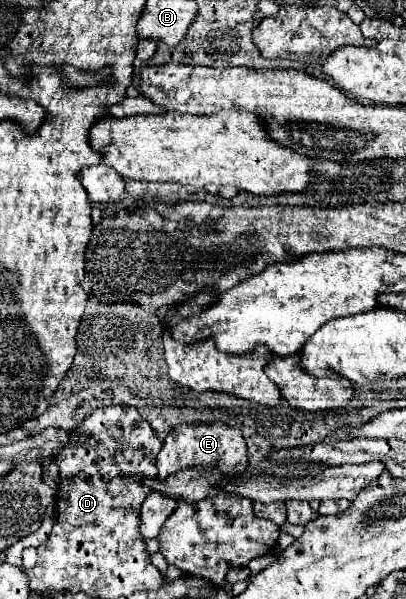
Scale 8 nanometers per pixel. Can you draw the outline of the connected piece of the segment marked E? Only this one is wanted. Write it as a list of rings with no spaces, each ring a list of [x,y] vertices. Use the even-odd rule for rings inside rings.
[[[222,421],[212,423],[184,423],[174,427],[164,439],[164,445],[156,457],[158,477],[164,479],[180,469],[204,465],[204,467],[220,467],[220,471],[244,471],[248,467],[248,455],[246,455],[246,443],[240,433],[240,429],[230,427]]]

